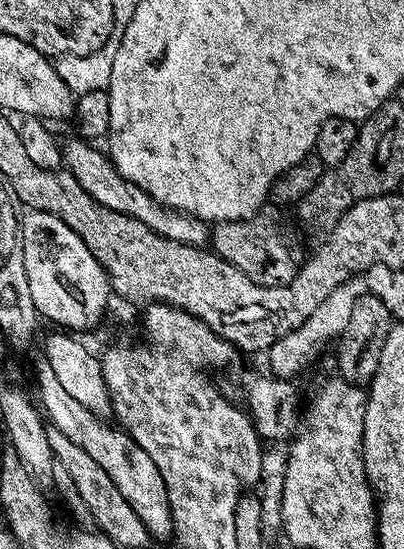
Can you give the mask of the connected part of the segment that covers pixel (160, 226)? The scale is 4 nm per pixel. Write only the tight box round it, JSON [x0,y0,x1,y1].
[61,136,211,247]

